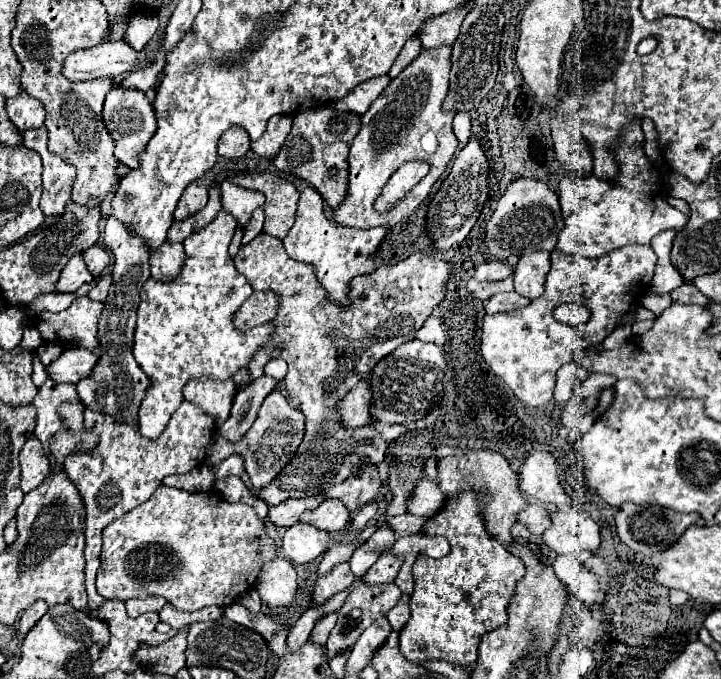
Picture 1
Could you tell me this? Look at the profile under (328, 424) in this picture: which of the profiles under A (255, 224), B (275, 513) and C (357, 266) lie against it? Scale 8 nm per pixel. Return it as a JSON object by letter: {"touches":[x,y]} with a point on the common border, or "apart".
{"A":{"touches":[252,239]},"B":{"touches":[296,497]},"C":{"touches":[321,282]}}

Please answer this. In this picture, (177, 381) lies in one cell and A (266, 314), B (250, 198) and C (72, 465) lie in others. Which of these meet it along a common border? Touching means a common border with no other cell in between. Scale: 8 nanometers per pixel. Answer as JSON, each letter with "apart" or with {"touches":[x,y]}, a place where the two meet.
{"A":{"touches":[250,327]},"B":{"touches":[231,215]},"C":{"touches":[165,428]}}

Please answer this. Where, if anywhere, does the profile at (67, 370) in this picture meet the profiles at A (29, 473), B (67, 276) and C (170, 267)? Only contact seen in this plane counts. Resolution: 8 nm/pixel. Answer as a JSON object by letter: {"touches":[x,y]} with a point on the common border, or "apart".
{"A":"apart","B":"apart","C":"apart"}

